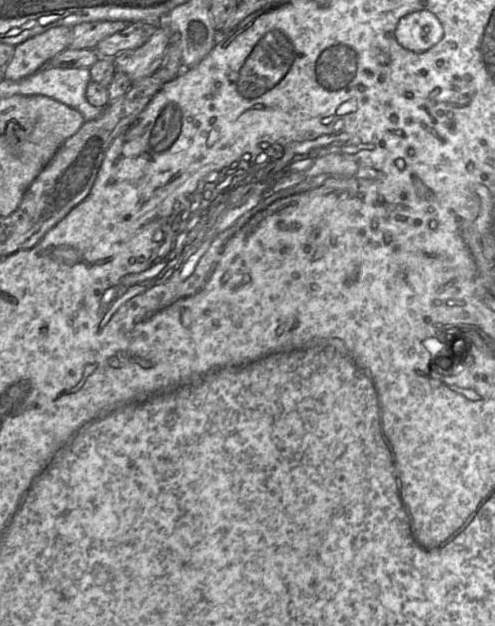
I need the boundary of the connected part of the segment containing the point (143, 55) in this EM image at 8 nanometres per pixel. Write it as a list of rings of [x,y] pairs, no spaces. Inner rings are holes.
[[[158,27],[142,46],[121,52],[111,60],[117,71],[125,73],[135,82],[160,69],[169,43],[169,36]]]

